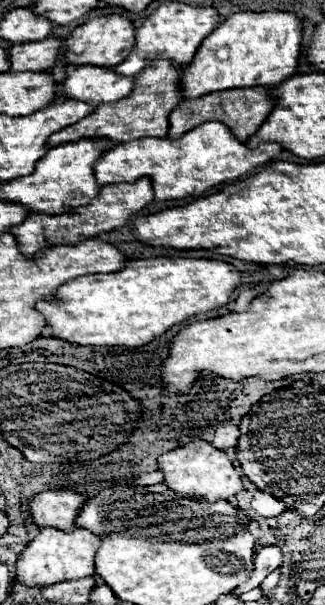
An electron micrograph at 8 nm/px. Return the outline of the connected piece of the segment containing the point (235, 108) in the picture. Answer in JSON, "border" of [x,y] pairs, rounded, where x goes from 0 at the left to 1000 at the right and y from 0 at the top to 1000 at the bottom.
{"border":[[[717,145],[717,149],[686,149],[686,152],[649,152],[594,165],[557,165],[551,175],[520,188],[514,228],[545,231],[569,218],[594,215],[600,208],[643,202],[643,198],[668,198],[668,202],[686,202],[735,235],[760,235],[760,228],[778,225],[791,212],[809,205],[809,198],[828,192],[834,172],[840,172],[840,162],[822,145]]]}

